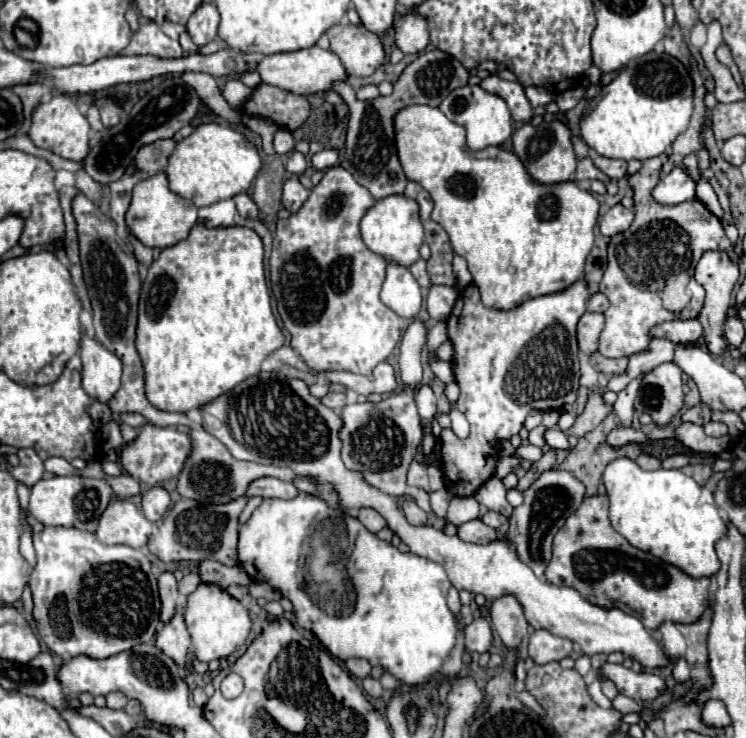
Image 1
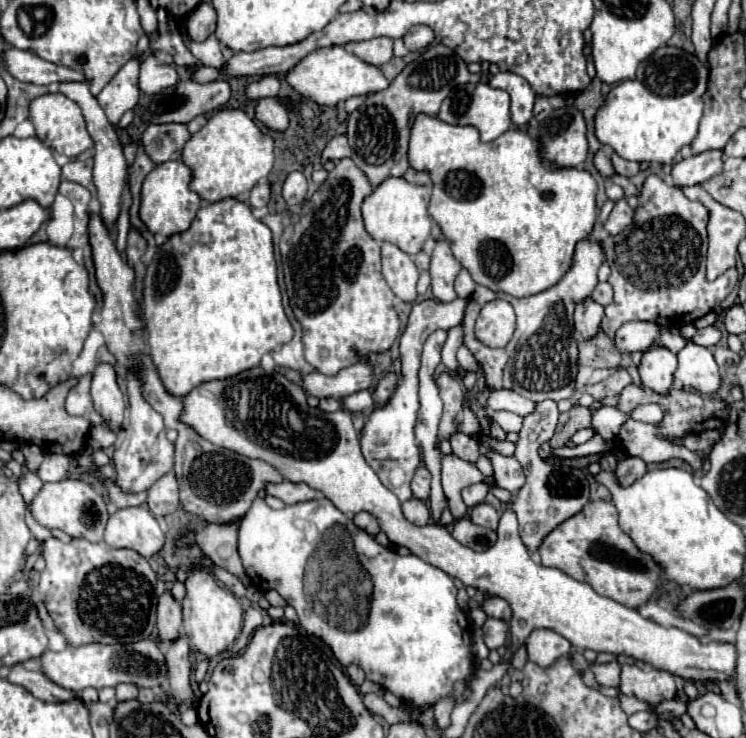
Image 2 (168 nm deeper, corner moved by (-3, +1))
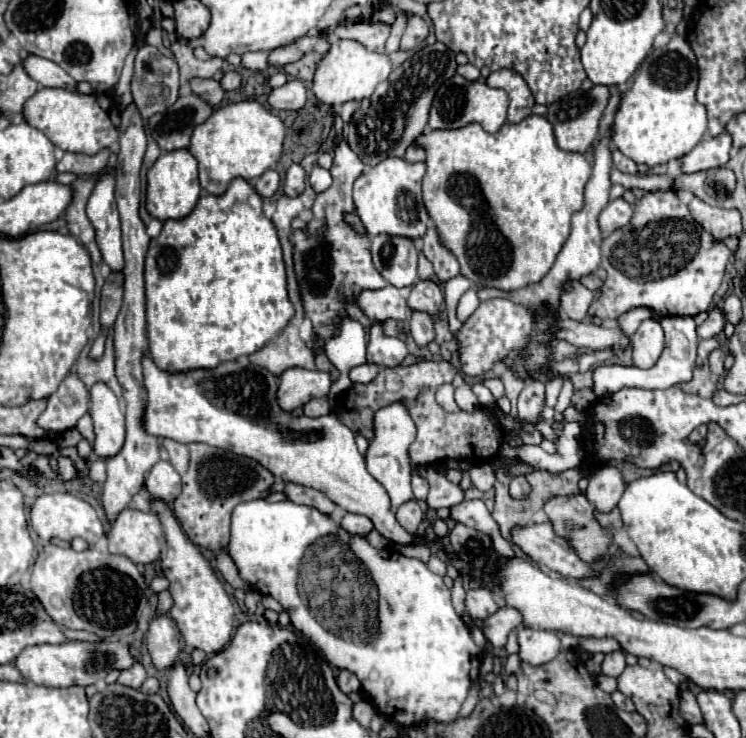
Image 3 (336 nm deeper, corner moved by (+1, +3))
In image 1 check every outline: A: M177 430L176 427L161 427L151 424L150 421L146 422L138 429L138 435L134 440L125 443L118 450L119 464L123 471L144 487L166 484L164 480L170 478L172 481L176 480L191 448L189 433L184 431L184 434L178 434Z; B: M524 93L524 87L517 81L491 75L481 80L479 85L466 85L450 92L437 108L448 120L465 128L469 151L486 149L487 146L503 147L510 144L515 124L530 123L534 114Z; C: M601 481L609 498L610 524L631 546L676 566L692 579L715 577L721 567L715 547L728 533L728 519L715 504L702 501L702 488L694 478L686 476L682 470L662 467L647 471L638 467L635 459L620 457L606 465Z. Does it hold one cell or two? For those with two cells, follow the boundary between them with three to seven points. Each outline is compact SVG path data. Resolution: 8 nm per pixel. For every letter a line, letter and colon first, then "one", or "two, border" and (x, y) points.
A: one
B: two, border (478, 85), (492, 93), (496, 93), (503, 100), (514, 124)
C: one

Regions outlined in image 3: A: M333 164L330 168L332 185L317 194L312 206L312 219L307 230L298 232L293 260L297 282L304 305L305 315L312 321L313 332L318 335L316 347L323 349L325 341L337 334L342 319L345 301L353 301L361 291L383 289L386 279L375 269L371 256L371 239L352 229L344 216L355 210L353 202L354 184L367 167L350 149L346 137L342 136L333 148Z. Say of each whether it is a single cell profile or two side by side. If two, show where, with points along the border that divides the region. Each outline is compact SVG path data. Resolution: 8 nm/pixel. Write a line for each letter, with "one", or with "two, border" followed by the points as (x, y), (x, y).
A: one

